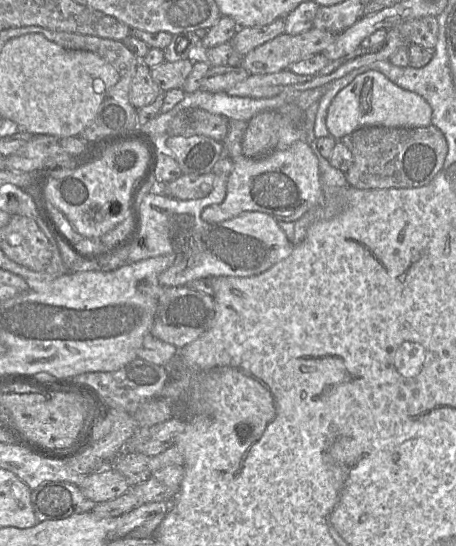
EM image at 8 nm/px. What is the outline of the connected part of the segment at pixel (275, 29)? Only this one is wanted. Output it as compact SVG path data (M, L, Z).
M285 17L277 18L271 24L256 27L239 27L230 41L232 47L243 57L256 47L284 33Z

